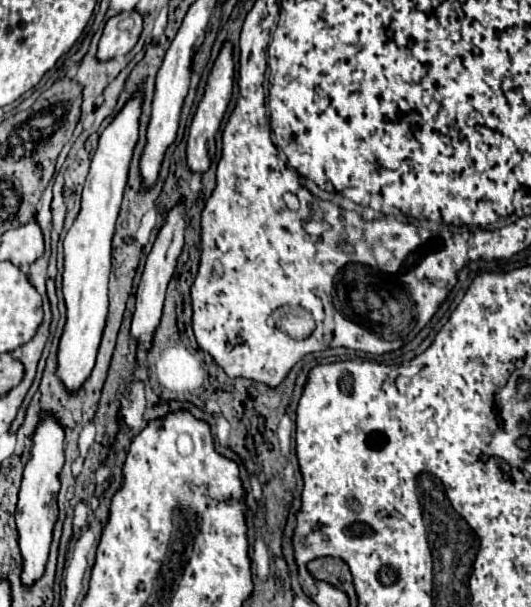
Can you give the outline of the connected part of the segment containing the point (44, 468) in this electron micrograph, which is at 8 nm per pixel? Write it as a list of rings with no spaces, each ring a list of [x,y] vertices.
[[[41,413],[41,421],[33,435],[33,447],[31,457],[25,465],[23,483],[19,491],[19,503],[17,503],[17,529],[19,529],[19,547],[23,557],[23,573],[21,581],[23,585],[33,585],[45,571],[45,563],[49,557],[49,545],[53,535],[53,525],[57,521],[57,493],[59,493],[59,473],[65,463],[63,455],[63,439],[65,431],[55,417],[49,413]]]

